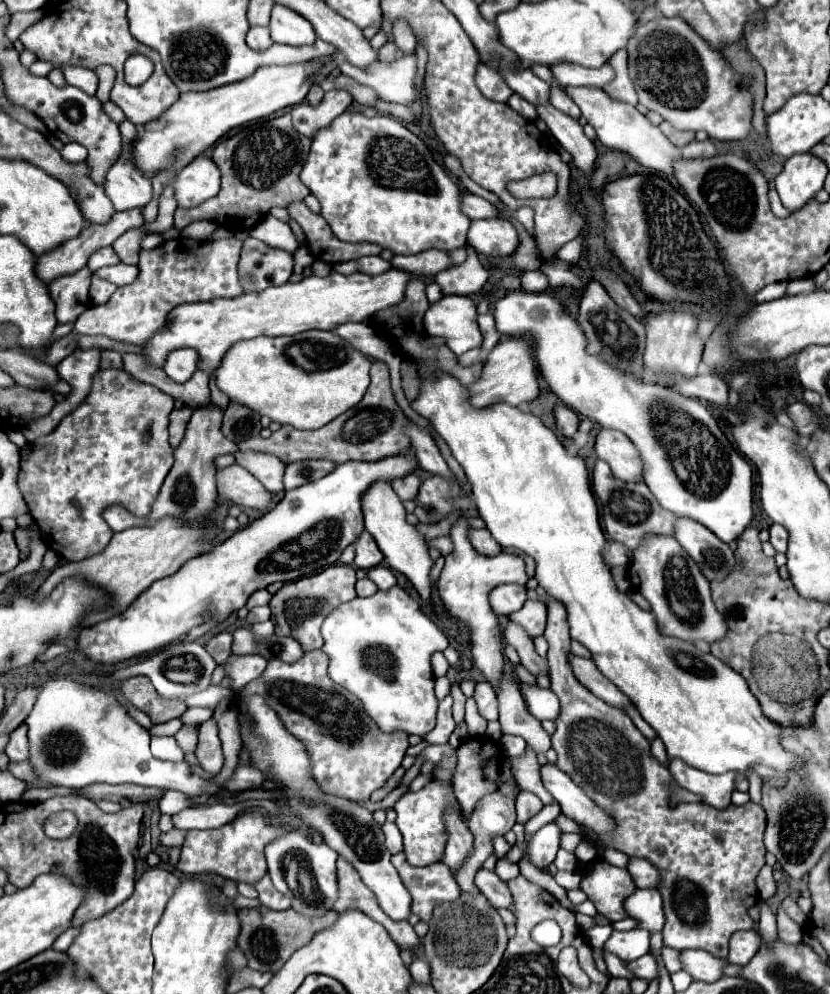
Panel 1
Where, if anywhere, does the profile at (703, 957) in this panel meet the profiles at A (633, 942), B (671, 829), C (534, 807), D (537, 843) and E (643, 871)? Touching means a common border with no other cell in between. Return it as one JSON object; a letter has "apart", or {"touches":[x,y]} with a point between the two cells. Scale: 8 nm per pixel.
{"A":"apart","B":{"touches":[705,951]},"C":"apart","D":"apart","E":"apart"}

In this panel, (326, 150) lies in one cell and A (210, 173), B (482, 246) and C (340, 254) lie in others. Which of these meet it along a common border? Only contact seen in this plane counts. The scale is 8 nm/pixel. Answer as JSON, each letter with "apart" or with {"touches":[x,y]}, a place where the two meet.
{"A":"apart","B":{"touches":[467,231]},"C":{"touches":[345,240]}}

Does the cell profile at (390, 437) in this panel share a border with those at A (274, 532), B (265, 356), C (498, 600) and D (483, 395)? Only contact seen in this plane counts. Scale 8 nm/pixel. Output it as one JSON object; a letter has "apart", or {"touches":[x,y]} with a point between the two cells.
{"A":{"touches":[375,461]},"B":{"touches":[340,413]},"C":"apart","D":"apart"}

